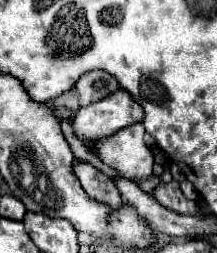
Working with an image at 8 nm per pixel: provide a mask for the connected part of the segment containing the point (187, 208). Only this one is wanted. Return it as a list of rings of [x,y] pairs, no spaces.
[[[170,181],[170,183],[160,183],[160,185],[154,189],[152,197],[154,197],[162,207],[166,207],[166,209],[170,209],[170,211],[176,211],[176,213],[184,213],[184,215],[196,215],[196,213],[200,213],[200,209],[196,207],[196,203],[194,203],[194,201],[188,201],[188,199],[182,195],[180,187],[174,185],[174,181]]]

